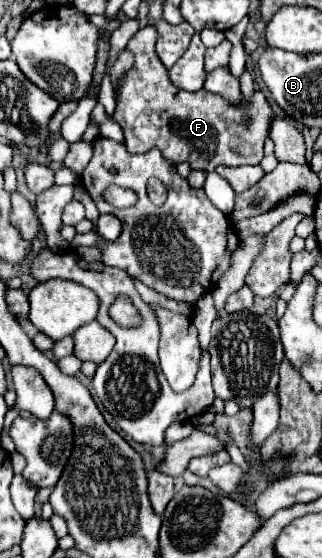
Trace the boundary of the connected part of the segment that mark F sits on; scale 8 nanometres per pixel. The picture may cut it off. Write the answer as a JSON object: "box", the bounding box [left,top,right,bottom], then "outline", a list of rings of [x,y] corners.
{"box":[114,27,272,171],"outline":[[[144,27],[130,41],[128,51],[134,55],[134,65],[118,83],[114,119],[124,129],[124,145],[128,153],[144,153],[158,147],[174,165],[188,161],[192,169],[216,171],[218,165],[240,167],[258,165],[264,157],[262,147],[268,137],[272,109],[262,91],[256,91],[250,105],[236,109],[216,93],[204,89],[190,93],[170,83],[164,63],[156,57],[156,29]]]}

